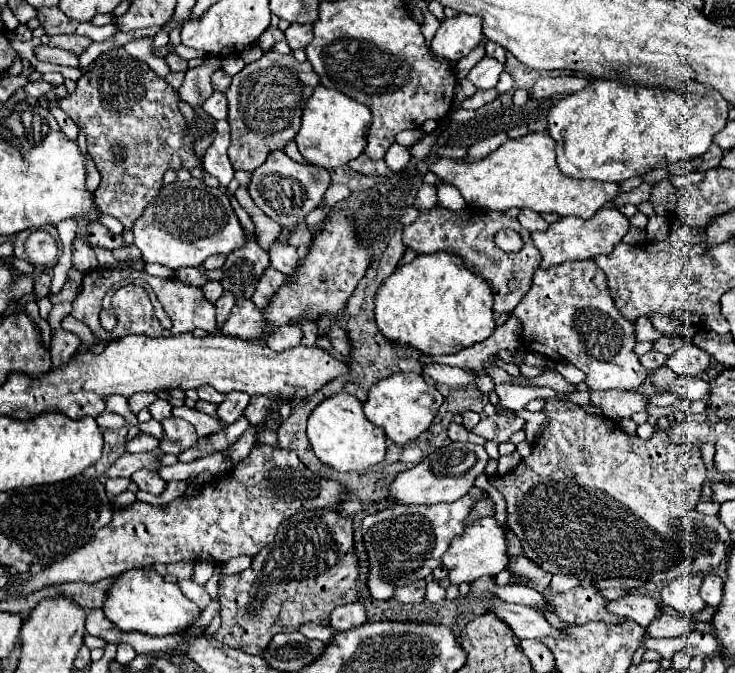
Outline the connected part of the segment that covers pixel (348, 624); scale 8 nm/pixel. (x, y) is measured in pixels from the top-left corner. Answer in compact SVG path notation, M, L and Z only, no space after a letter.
M345 604L345 606L337 606L331 612L331 626L337 630L351 630L357 628L361 624L367 622L367 612L363 604Z

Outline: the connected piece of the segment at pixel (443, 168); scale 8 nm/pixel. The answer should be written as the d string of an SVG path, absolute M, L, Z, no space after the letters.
M527 134L523 138L507 140L487 158L473 164L439 160L431 164L431 172L435 172L443 182L457 186L467 204L481 210L531 208L535 212L589 218L599 210L599 206L611 202L621 192L619 184L563 176L555 162L555 140L549 134Z

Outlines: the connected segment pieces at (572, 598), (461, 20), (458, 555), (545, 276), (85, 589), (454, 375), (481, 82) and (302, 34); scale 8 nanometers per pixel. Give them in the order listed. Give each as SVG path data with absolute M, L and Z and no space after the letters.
M585 586L555 594L551 596L551 602L555 606L555 614L569 624L587 624L591 620L621 622L621 616L605 612L605 598Z
M457 14L441 22L435 38L431 40L431 50L437 58L457 64L463 56L473 52L481 42L481 18L471 14Z
M493 516L481 518L473 526L465 528L465 534L453 540L453 544L443 556L443 566L449 568L451 584L461 584L465 580L473 582L483 576L497 576L507 566L507 534L509 528L505 524L499 524Z
M593 260L563 262L549 268L537 268L531 290L523 296L513 314L523 324L523 346L527 352L537 352L547 358L571 360L585 372L585 384L591 390L637 390L647 378L647 370L639 364L639 356L633 352L635 328L615 308L603 270Z
M105 578L101 582L71 582L71 584L63 584L61 592L67 596L71 594L83 608L103 608L105 604L105 596L109 592L109 588L113 586L117 578Z
M423 364L423 374L433 378L437 384L447 384L447 386L465 386L473 382L473 374L465 372L461 368L451 368L443 364Z
M485 56L483 60L479 60L479 62L471 68L471 72L469 72L467 78L469 78L477 88L489 90L489 88L495 88L501 72L503 72L503 64L501 64L499 60L495 60L495 58Z
M291 24L285 30L285 40L291 50L307 48L307 44L313 40L313 26L311 24Z

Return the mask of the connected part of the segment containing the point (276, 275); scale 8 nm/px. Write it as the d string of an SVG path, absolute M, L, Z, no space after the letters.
M269 268L269 272L265 272L265 276L259 280L257 284L257 292L253 294L253 304L265 312L269 308L271 298L277 294L277 290L285 284L285 274L277 272L275 268Z

